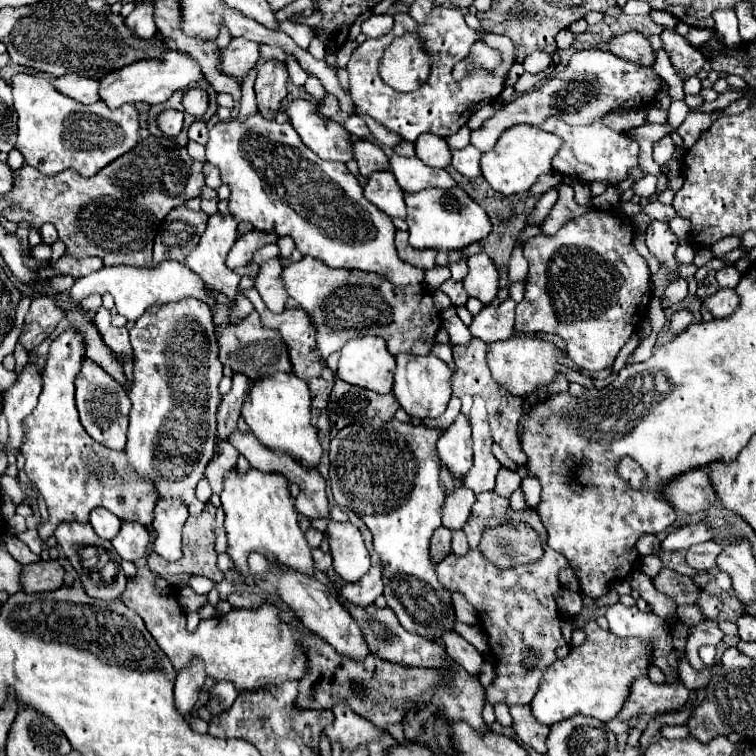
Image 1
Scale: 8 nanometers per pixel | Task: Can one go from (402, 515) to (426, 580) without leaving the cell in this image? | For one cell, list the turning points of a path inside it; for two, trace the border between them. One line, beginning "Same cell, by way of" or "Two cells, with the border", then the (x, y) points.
Same cell, by way of (413, 547)

